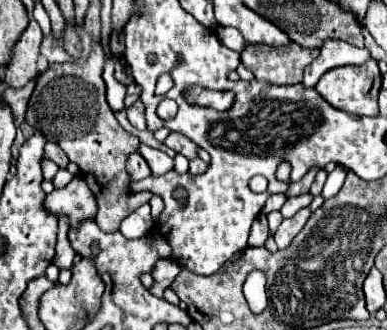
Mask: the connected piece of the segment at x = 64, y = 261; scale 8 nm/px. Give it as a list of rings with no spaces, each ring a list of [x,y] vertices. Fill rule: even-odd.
[[[61,216],[58,219],[57,244],[55,248],[56,254],[53,259],[53,263],[60,269],[71,269],[74,265],[73,259],[76,255],[67,238],[68,229],[67,217]]]

